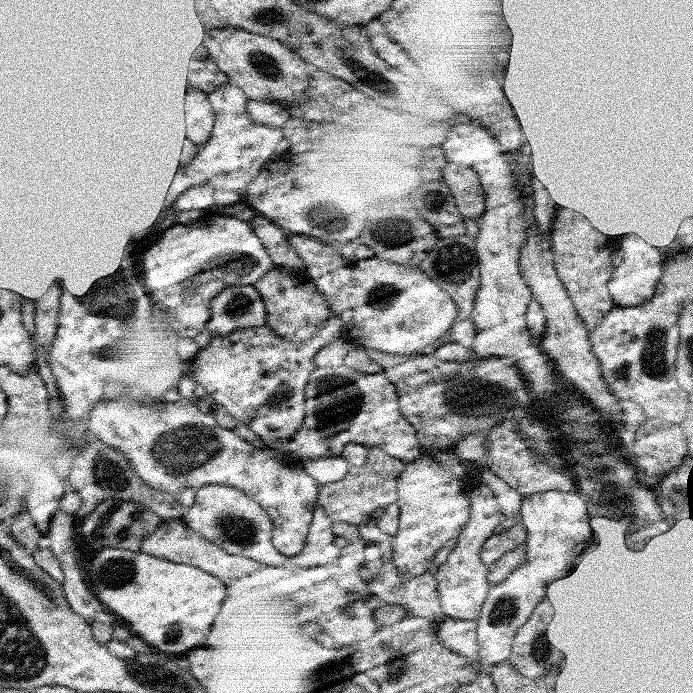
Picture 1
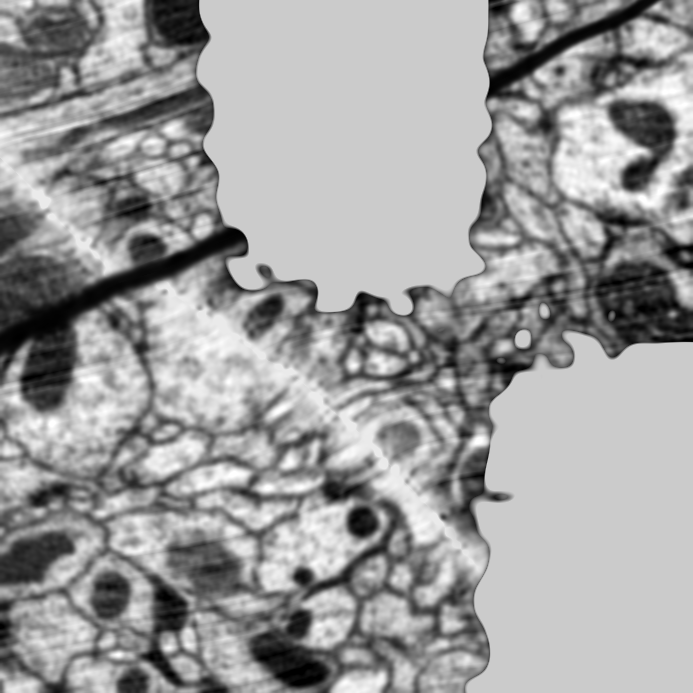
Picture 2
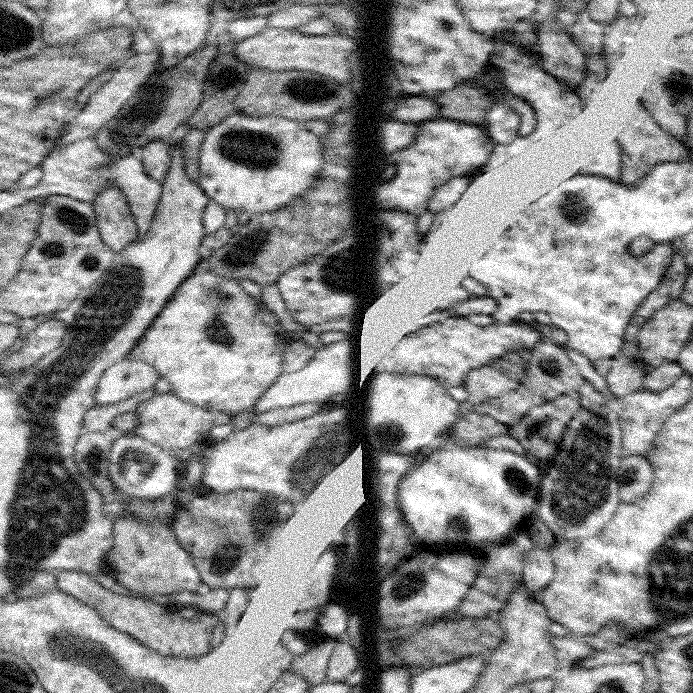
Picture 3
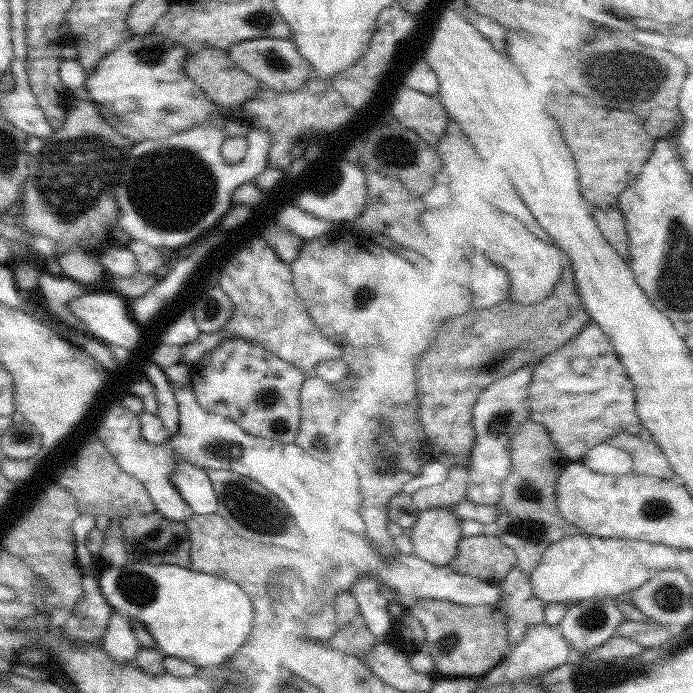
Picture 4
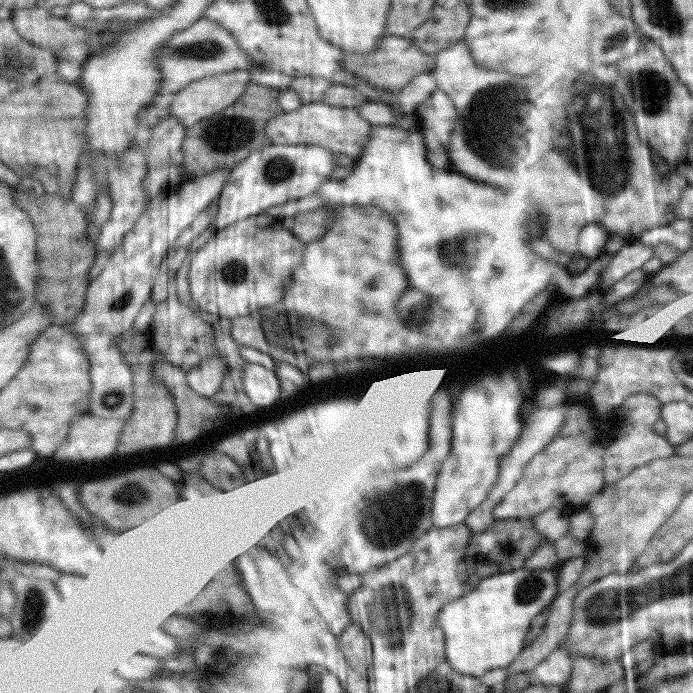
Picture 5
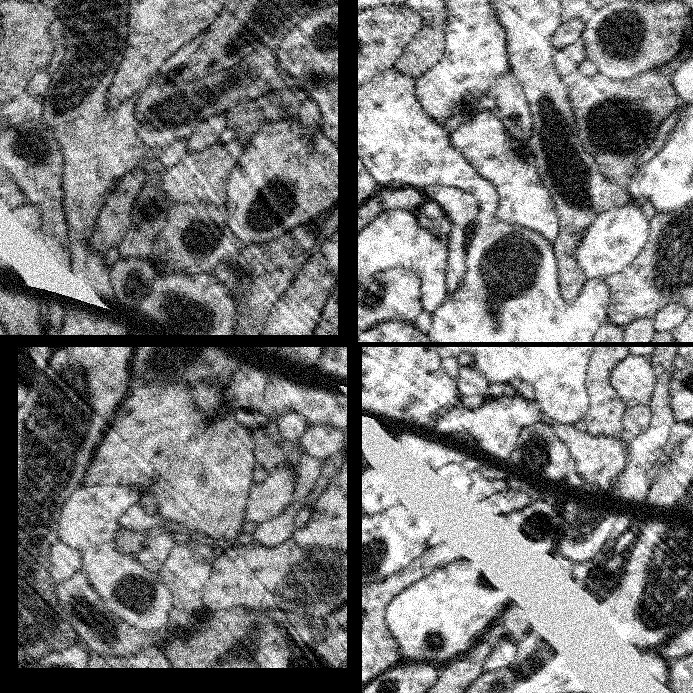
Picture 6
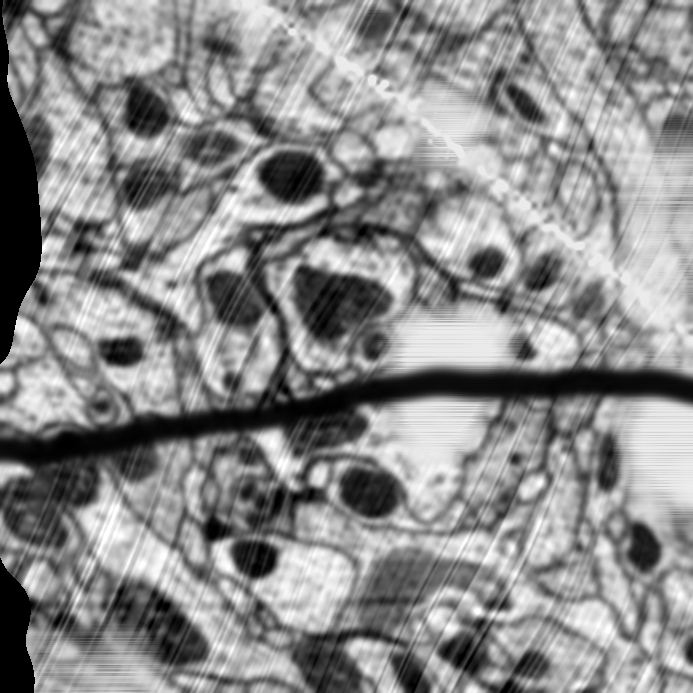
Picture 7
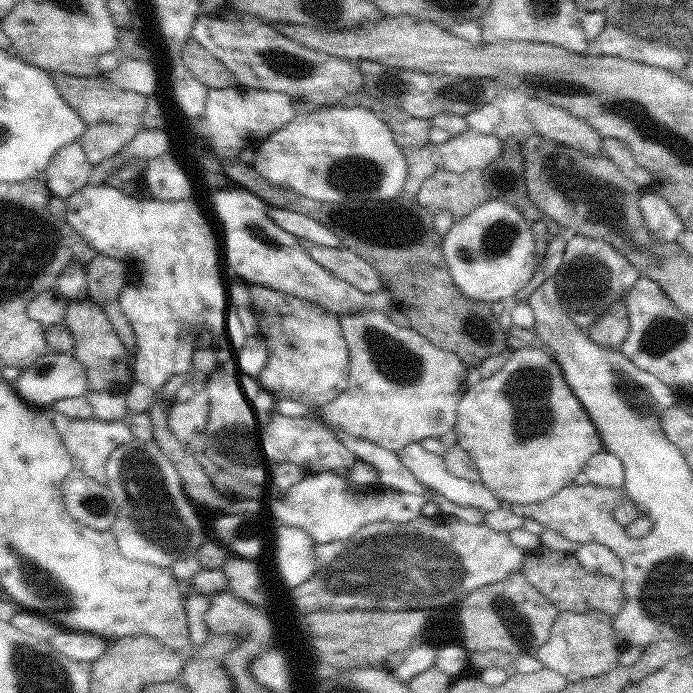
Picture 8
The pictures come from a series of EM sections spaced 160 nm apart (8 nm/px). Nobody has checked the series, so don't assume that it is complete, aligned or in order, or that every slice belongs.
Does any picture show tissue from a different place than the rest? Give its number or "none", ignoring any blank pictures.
none

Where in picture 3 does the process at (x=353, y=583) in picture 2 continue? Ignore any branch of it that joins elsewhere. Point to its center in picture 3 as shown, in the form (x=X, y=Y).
(x=498, y=569)

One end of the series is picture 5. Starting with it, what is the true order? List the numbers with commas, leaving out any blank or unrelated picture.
5, 4, 7, 1, 6, 3, 8, 2

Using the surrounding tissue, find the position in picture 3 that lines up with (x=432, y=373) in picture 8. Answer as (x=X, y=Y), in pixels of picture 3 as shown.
(x=323, y=269)

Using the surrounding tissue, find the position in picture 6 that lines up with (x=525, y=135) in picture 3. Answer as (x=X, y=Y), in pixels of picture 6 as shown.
(x=491, y=211)

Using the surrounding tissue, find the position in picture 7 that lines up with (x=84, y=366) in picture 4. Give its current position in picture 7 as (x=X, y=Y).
(x=168, y=333)

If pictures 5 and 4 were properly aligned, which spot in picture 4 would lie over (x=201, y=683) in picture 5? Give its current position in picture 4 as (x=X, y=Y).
(x=507, y=641)

